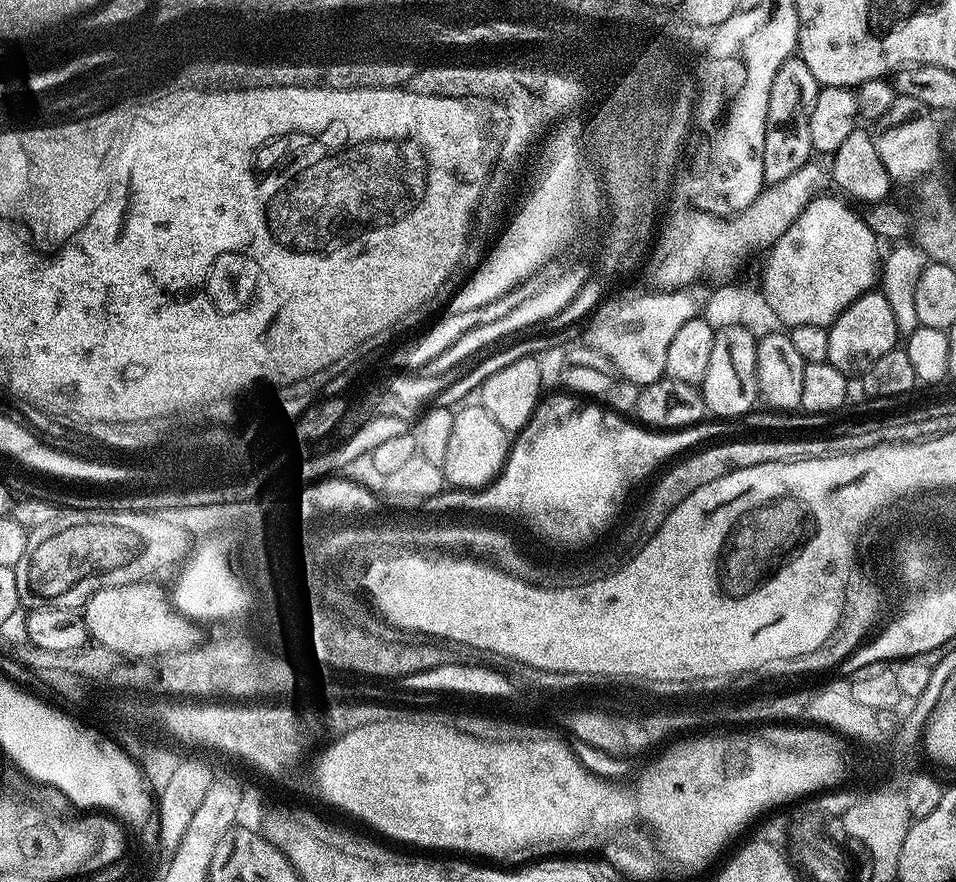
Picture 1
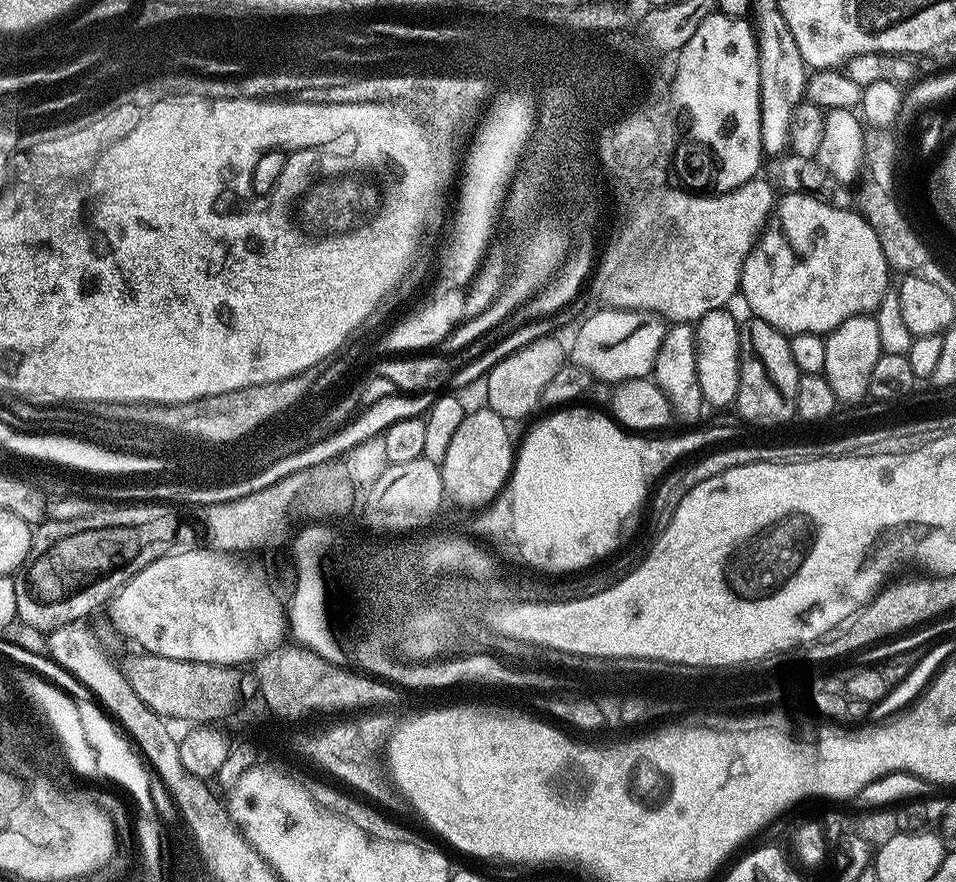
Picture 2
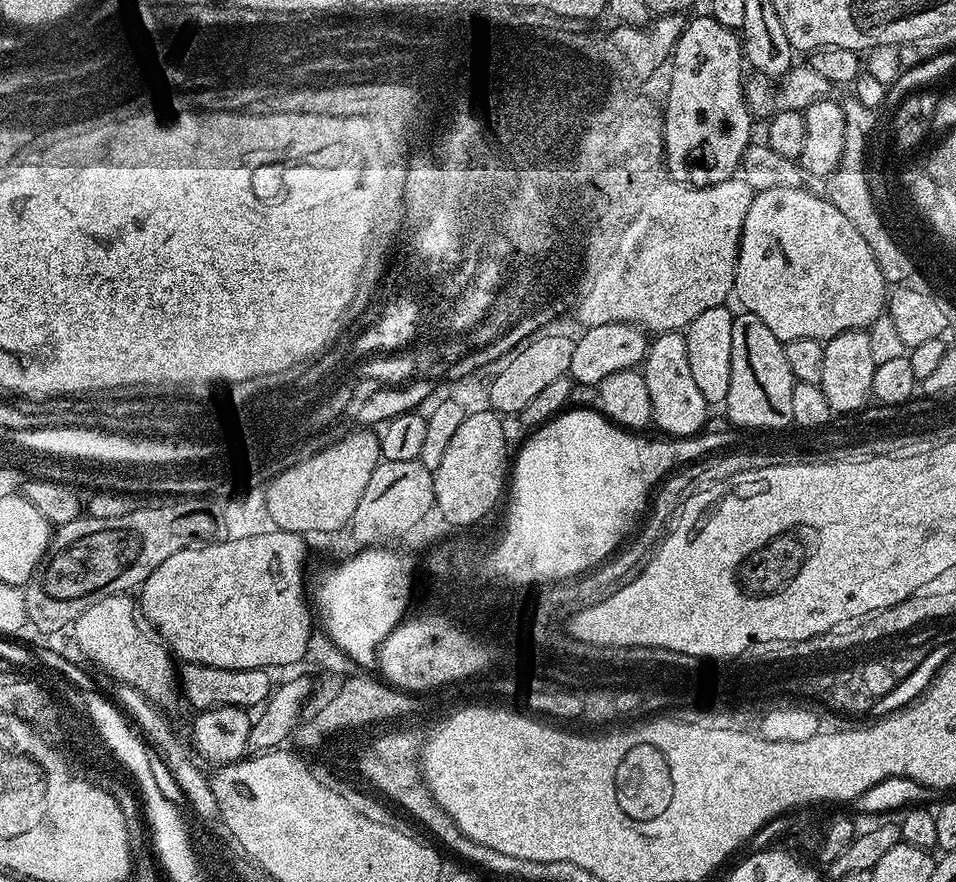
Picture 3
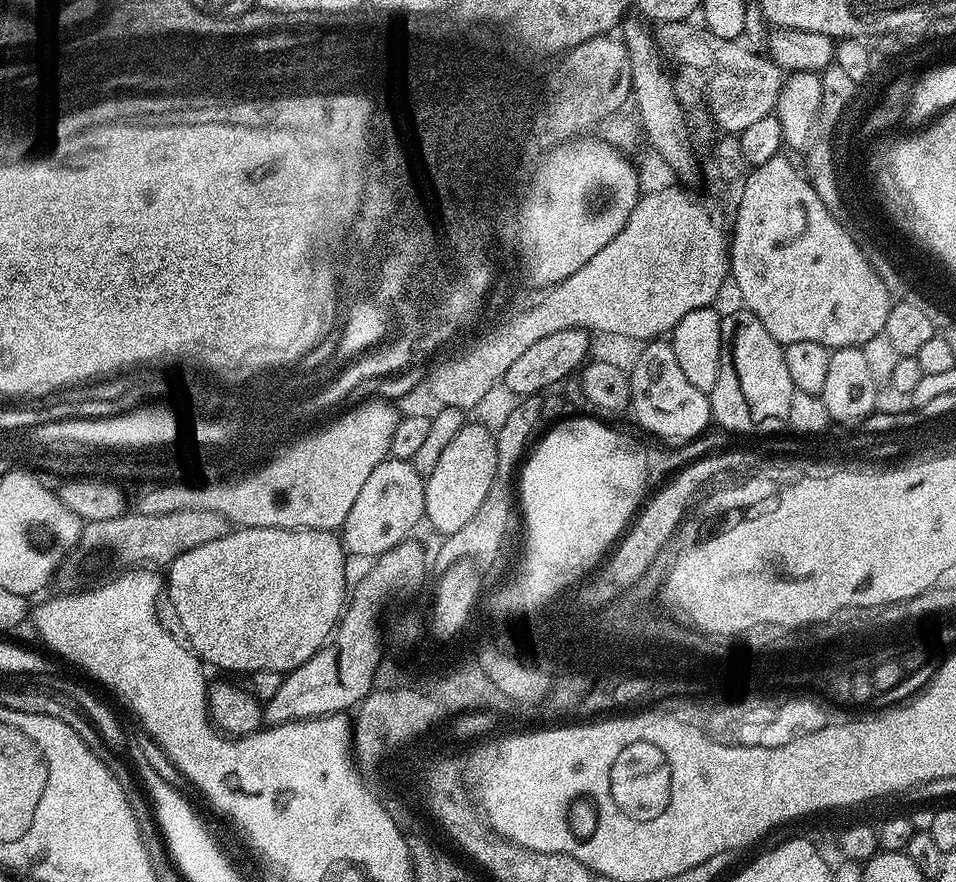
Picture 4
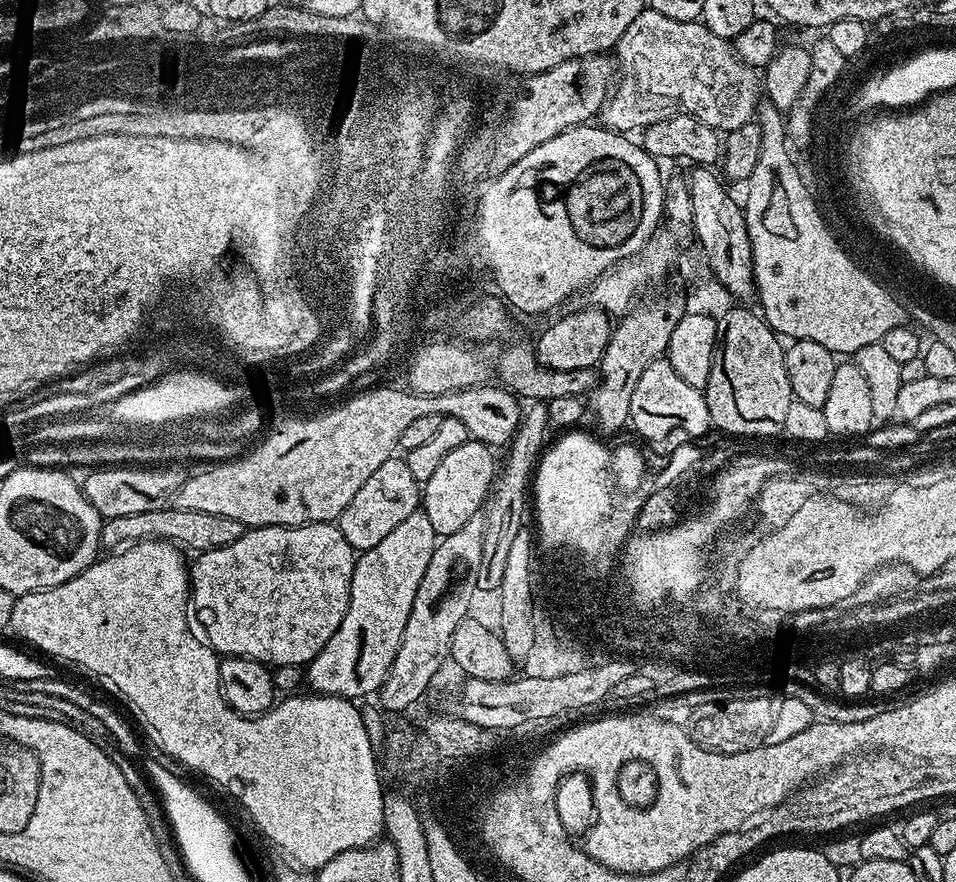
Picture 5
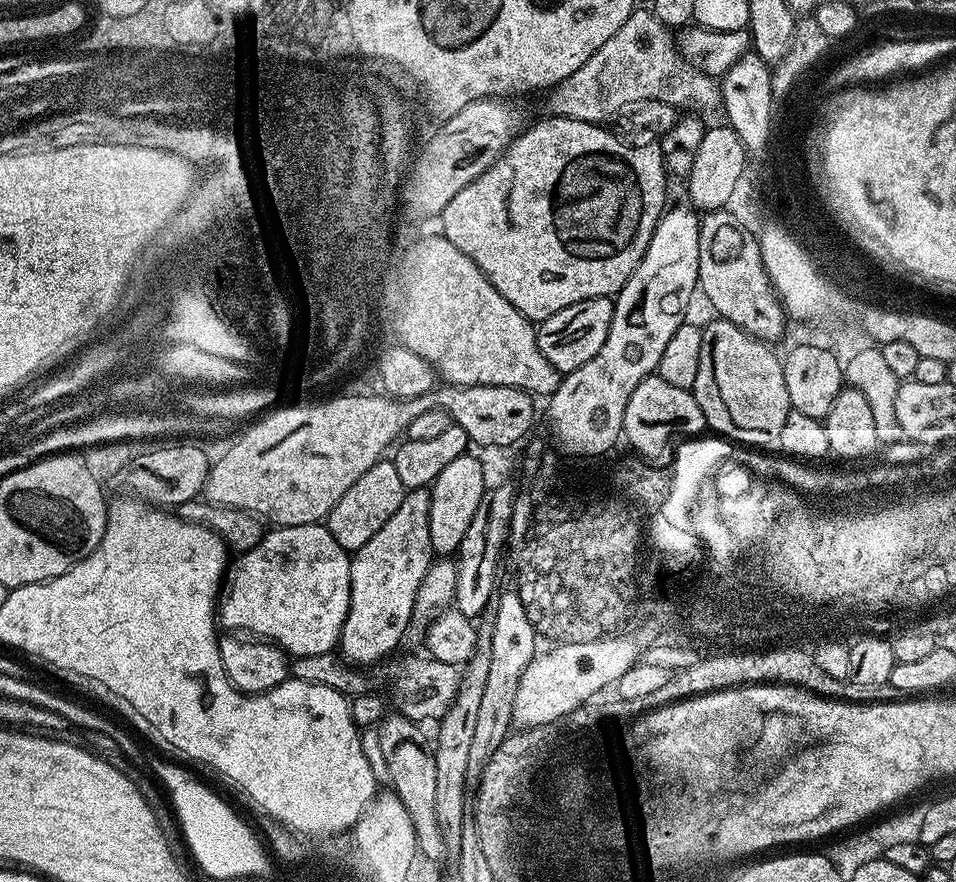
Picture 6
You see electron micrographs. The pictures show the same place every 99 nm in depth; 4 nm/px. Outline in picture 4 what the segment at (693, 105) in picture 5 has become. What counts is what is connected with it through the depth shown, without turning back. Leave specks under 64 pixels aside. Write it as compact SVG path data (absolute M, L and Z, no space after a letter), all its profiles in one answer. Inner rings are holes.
M703 26L683 28L679 29L681 32L677 34L676 41L672 44L672 56L678 63L700 72L701 78L704 79L702 96L708 99L710 114L722 128L723 133L738 136L759 119L773 115L784 81L784 72L778 65L763 53L757 55L755 49L744 45L741 41L719 38L716 34L710 34Z

